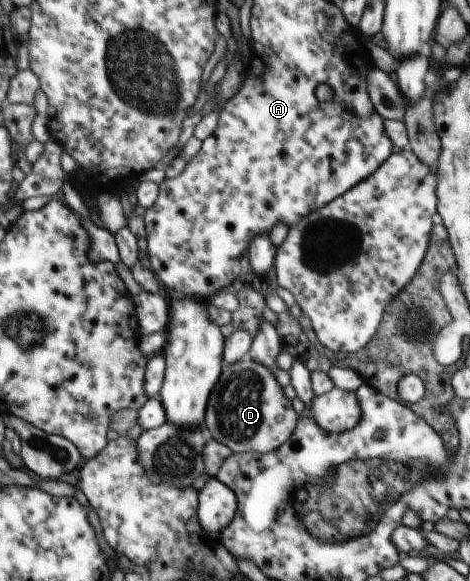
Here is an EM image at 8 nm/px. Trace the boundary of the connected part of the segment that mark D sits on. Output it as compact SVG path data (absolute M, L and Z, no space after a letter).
M241 360L222 369L219 383L207 401L204 428L233 454L255 452L265 455L281 447L293 435L299 417L270 369L253 360Z

